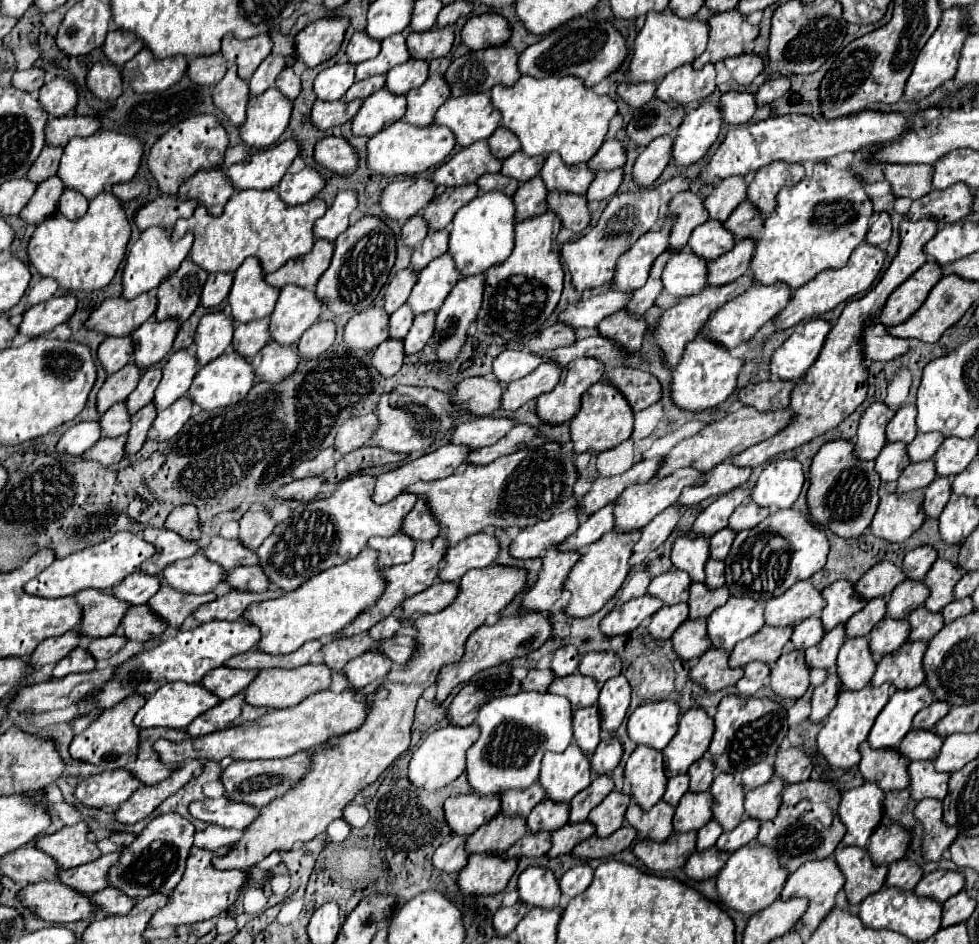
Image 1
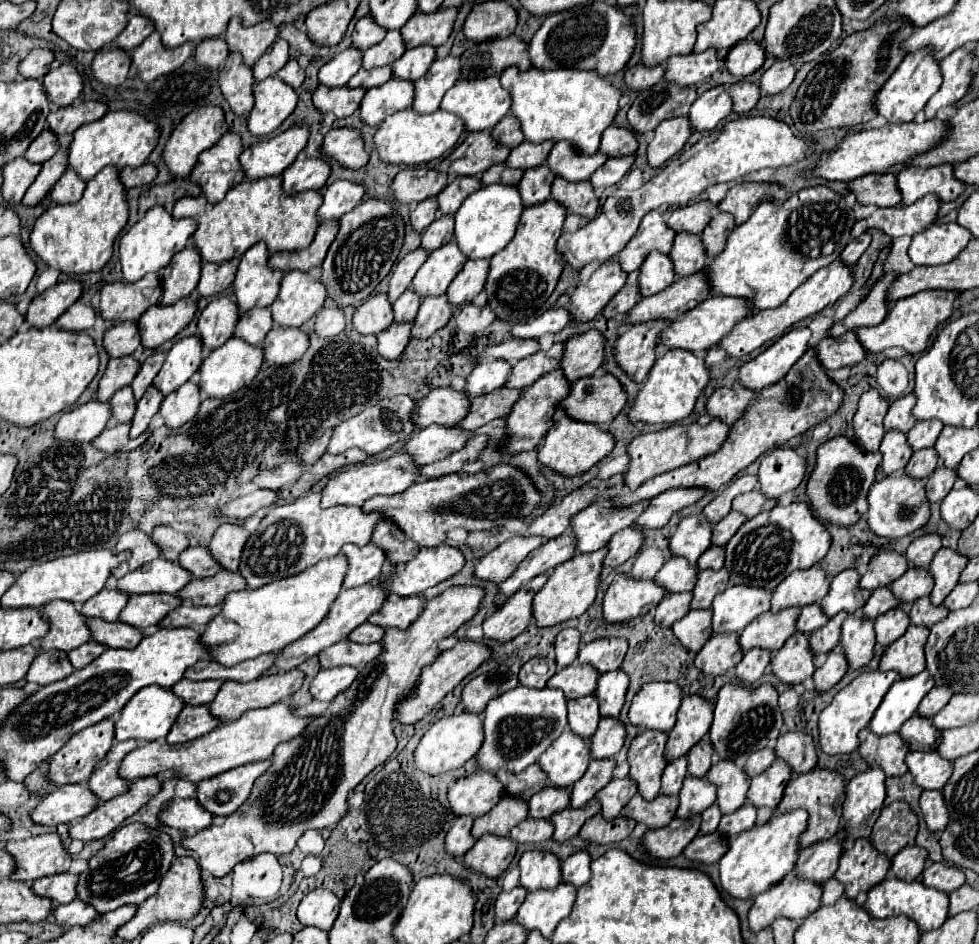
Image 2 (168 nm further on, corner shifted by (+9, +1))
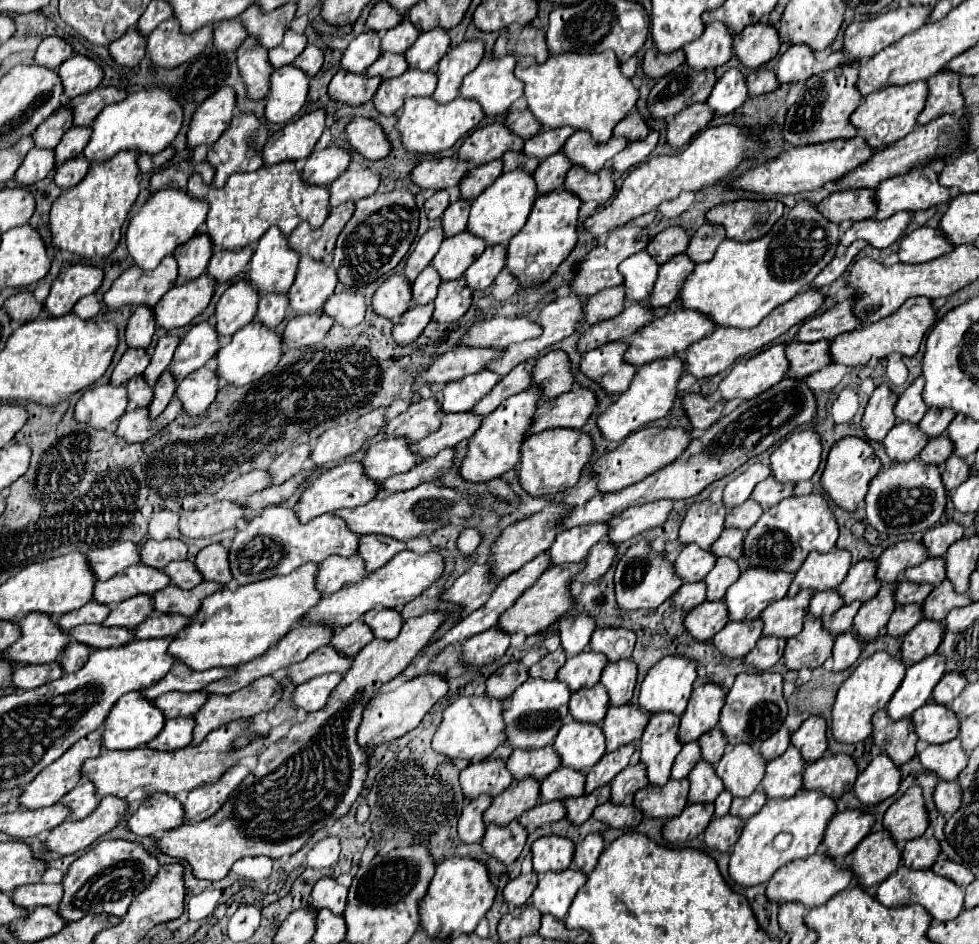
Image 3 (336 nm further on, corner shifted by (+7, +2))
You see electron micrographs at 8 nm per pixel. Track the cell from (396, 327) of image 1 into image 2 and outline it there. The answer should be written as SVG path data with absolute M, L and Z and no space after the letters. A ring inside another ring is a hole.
M408 288L396 302L394 302L394 320L396 322L406 322L406 320L414 320L414 316L418 314L418 304L422 304L420 296Z

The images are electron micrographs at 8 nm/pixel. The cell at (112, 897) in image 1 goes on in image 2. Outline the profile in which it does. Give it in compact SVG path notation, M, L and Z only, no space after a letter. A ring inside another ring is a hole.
M74 900L70 904L60 904L60 906L56 906L52 910L52 920L60 928L66 928L66 926L86 926L96 916L98 916L98 912L94 912L94 908L90 908L82 900Z

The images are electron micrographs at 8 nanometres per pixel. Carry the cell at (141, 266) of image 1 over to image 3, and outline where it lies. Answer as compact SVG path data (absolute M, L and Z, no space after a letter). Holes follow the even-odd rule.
M160 189L158 193L154 193L144 203L144 207L132 217L126 231L126 247L134 263L144 271L154 269L166 255L174 253L178 245L186 243L198 233L200 225L206 221L206 213L208 213L208 205L204 205L204 201L196 201L188 197L186 191Z

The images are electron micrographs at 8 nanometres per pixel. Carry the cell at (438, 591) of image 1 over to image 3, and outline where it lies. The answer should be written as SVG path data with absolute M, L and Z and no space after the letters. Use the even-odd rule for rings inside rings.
M372 609L364 615L364 621L378 639L394 639L402 629L402 615L396 609Z

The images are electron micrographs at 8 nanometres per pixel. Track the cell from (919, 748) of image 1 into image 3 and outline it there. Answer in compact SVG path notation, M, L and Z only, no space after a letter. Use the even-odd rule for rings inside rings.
M928 703L928 707L920 707L916 715L912 715L912 725L916 735L924 743L946 743L958 735L960 723L954 715L948 715L948 707L938 703Z

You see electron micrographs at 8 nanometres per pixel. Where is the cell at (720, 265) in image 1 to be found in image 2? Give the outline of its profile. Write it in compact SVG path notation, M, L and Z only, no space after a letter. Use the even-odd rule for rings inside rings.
M702 272L688 278L680 278L670 288L650 298L640 298L638 304L628 312L626 324L634 326L634 324L650 322L650 320L672 322L674 318L694 308L708 296L710 292L708 292L708 284Z

